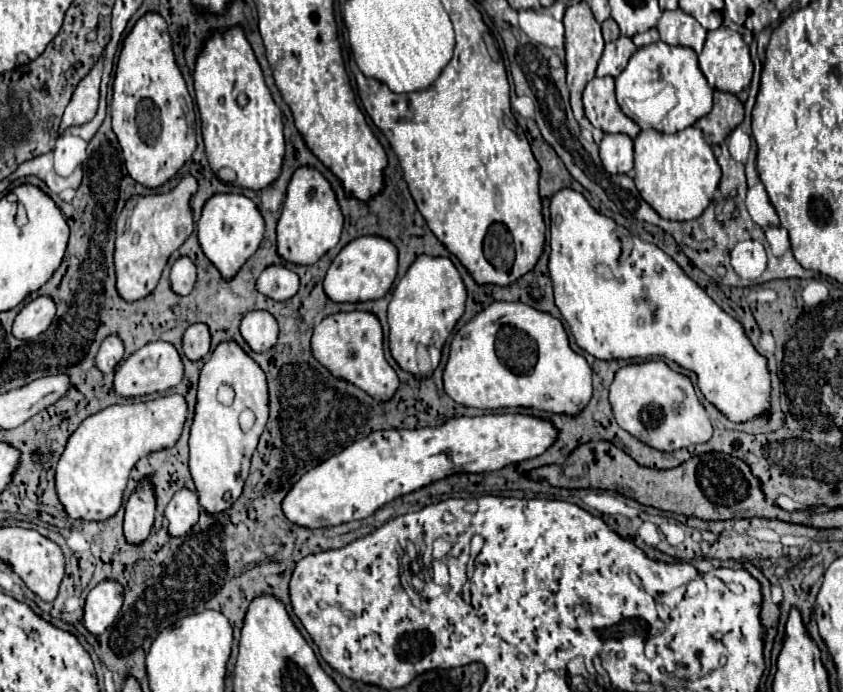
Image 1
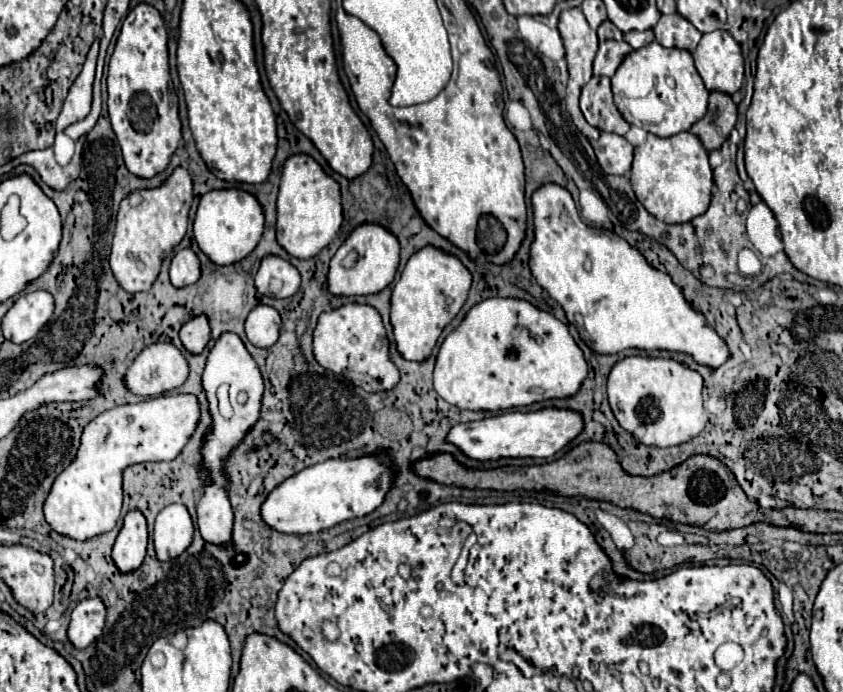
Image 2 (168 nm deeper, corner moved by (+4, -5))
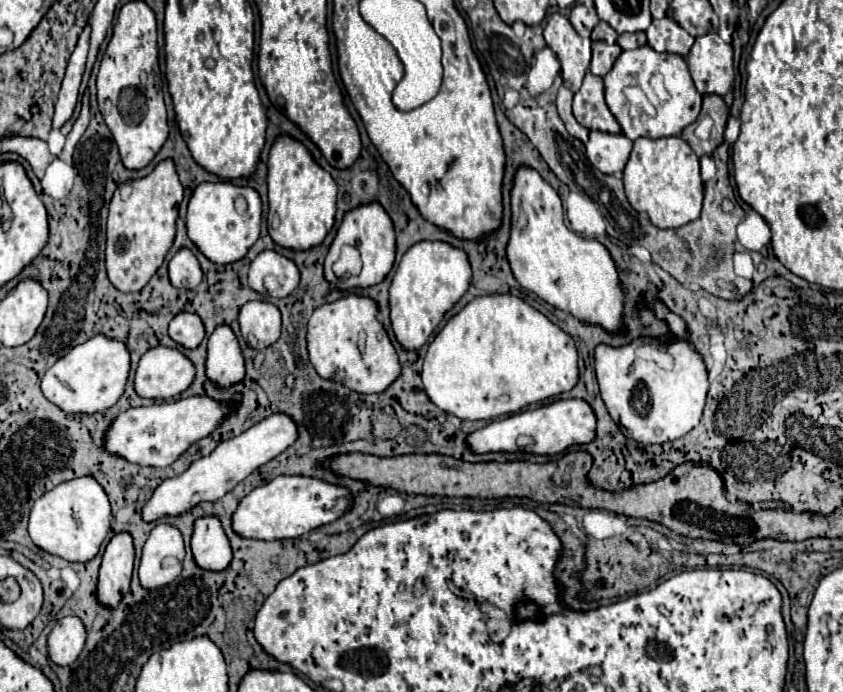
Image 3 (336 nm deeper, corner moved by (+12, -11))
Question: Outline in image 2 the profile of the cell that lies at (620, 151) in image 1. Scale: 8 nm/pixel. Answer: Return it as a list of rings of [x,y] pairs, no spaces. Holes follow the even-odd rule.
[[[600,132],[600,138],[594,146],[596,158],[606,174],[628,174],[632,166],[634,146],[620,134]]]

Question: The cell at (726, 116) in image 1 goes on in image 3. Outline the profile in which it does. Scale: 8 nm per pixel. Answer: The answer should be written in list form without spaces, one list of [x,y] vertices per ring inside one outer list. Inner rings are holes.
[[[706,94],[696,122],[682,130],[682,138],[690,144],[696,156],[712,154],[724,140],[724,128],[728,120],[728,106],[716,94]]]

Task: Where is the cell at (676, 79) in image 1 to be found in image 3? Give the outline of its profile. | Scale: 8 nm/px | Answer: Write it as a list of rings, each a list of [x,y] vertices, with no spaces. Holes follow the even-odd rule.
[[[648,44],[622,52],[618,56],[618,62],[614,62],[614,68],[610,70],[610,74],[606,74],[604,86],[606,86],[606,104],[608,104],[610,112],[614,114],[614,118],[618,120],[622,134],[630,140],[636,140],[640,136],[646,136],[646,138],[680,136],[680,132],[688,124],[696,122],[701,111],[702,94],[696,90],[696,86],[690,78],[686,60],[678,54],[660,54],[660,52],[652,50]],[[650,80],[653,83],[653,91],[659,99],[656,106],[652,105],[643,92],[650,88]],[[626,97],[631,105],[629,112],[631,118],[628,116]],[[644,113],[651,118],[642,116]]]

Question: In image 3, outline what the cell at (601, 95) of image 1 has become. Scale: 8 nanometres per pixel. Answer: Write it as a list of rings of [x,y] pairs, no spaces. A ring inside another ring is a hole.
[[[594,74],[584,76],[582,88],[574,94],[574,118],[588,130],[620,134],[620,126],[604,102],[602,78]]]

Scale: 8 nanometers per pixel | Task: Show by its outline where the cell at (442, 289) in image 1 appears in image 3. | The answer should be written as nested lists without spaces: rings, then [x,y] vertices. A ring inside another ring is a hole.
[[[418,242],[400,260],[390,286],[390,322],[404,350],[420,350],[444,314],[466,294],[472,270],[462,250],[444,242]]]

